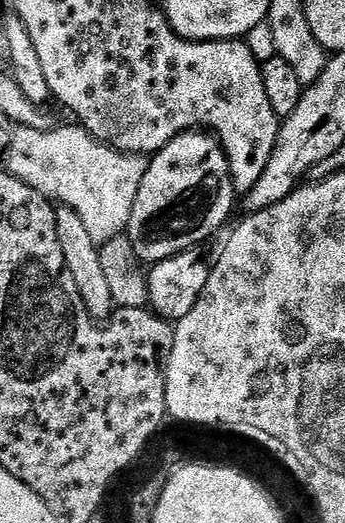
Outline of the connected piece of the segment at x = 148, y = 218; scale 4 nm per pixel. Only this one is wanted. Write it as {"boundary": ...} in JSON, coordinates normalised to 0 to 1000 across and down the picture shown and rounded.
{"boundary":[[[551,250],[496,266],[484,281],[441,294],[403,373],[391,373],[368,447],[400,497],[452,503],[574,474],[580,461],[629,444],[672,411],[675,369],[664,306],[626,262]]]}

